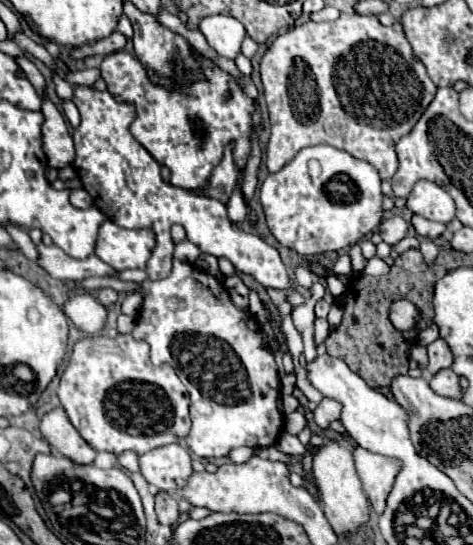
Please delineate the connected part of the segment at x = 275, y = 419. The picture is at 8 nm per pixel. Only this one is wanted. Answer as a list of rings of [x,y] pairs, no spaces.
[[[179,259],[173,261],[173,273],[169,277],[161,281],[147,279],[139,285],[143,291],[143,303],[133,337],[149,343],[153,365],[171,365],[187,387],[191,399],[191,431],[185,439],[187,447],[195,455],[211,459],[225,457],[235,447],[255,449],[273,445],[279,439],[283,427],[283,413],[277,409],[281,381],[271,341],[253,313],[249,309],[237,307],[217,277]]]

